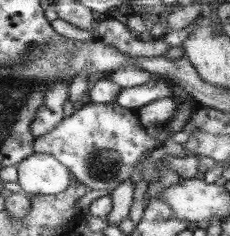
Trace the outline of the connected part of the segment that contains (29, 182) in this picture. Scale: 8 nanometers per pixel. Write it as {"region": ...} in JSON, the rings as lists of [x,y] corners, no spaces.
{"region":[[[36,151],[16,165],[21,190],[35,195],[58,195],[73,183],[70,170],[57,157]]]}

